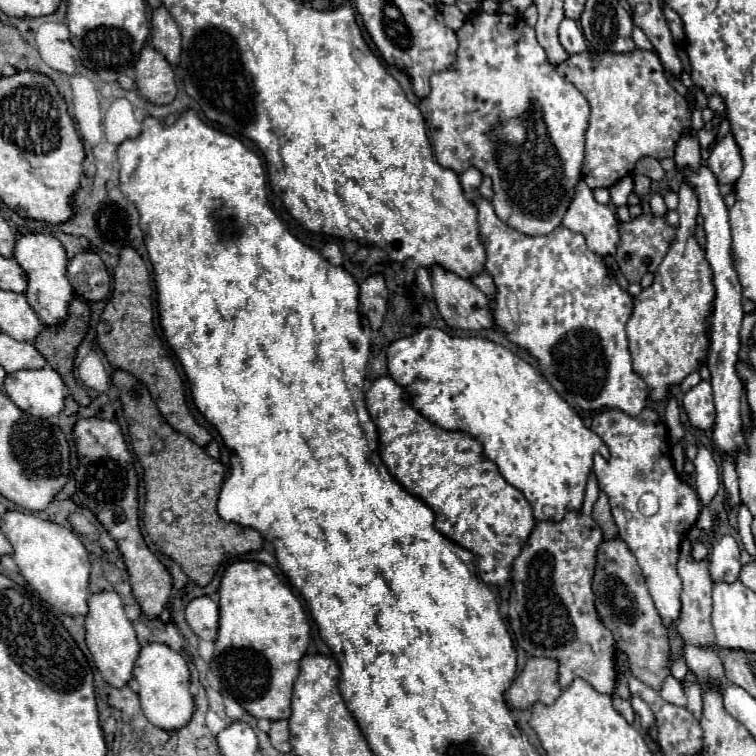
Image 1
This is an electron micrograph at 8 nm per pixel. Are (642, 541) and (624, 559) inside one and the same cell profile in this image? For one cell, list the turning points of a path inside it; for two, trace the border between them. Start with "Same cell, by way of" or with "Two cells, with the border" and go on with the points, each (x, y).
Two cells, with the border (617, 537), (626, 542), (632, 554), (636, 557), (638, 566), (644, 575), (648, 592), (658, 611), (660, 622), (665, 628)

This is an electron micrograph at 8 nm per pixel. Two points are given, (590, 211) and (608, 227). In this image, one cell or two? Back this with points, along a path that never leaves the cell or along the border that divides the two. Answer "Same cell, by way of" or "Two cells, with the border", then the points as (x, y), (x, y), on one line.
Same cell, by way of (598, 223)

